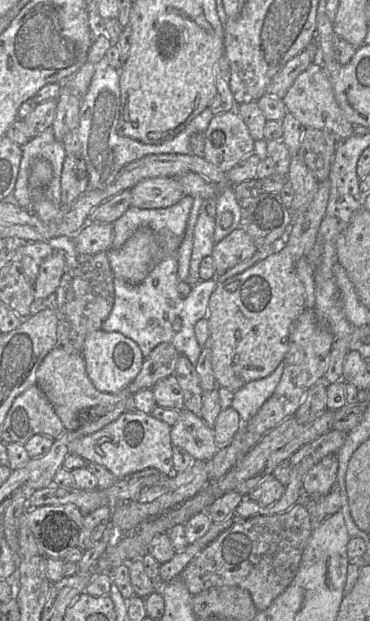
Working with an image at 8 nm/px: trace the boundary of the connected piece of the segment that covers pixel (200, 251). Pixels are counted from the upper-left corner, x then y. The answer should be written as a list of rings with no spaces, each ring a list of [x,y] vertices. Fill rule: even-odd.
[[[206,211],[200,212],[194,229],[189,274],[186,281],[182,281],[192,287],[201,280],[199,267],[202,259],[212,254],[215,245],[213,241],[215,224],[215,217],[208,215]]]

